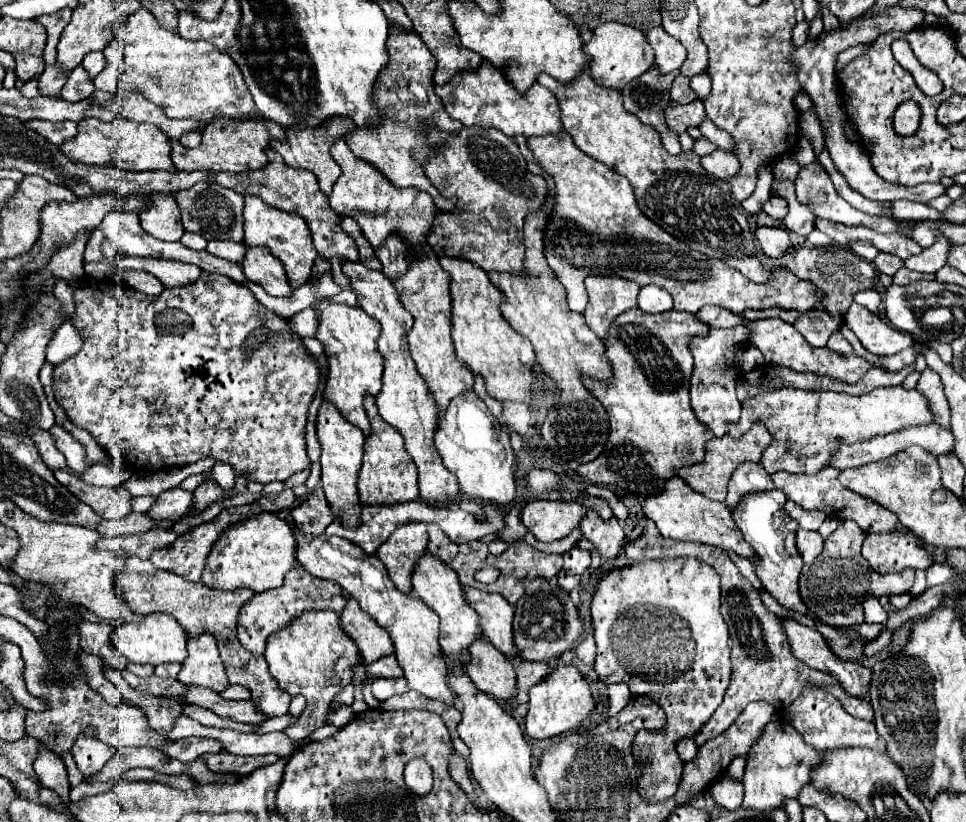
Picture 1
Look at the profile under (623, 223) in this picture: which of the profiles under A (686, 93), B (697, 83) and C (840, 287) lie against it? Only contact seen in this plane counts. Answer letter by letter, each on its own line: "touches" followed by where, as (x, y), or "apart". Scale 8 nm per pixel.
A: apart
B: apart
C: touches (807, 281)

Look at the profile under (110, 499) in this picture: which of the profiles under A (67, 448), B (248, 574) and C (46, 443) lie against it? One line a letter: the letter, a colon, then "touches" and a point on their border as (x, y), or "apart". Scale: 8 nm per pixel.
A: touches (72, 471)
B: apart
C: touches (59, 468)

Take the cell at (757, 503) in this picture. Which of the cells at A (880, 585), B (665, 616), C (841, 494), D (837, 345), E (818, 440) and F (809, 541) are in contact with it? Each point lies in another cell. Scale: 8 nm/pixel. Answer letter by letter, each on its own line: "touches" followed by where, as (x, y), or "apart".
A: touches (801, 594)
B: apart
C: touches (782, 491)
D: apart
E: apart
F: touches (796, 547)

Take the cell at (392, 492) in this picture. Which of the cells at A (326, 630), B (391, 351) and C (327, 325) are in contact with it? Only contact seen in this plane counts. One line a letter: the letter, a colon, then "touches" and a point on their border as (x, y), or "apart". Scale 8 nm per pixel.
A: apart
B: touches (403, 444)
C: touches (367, 414)

